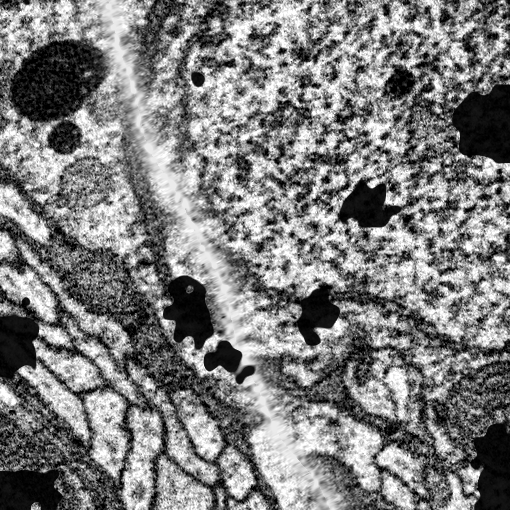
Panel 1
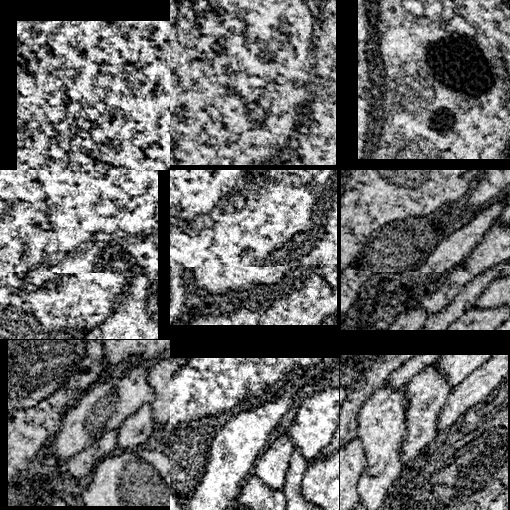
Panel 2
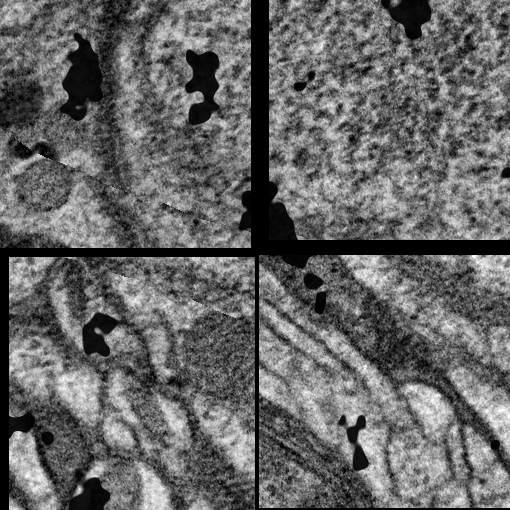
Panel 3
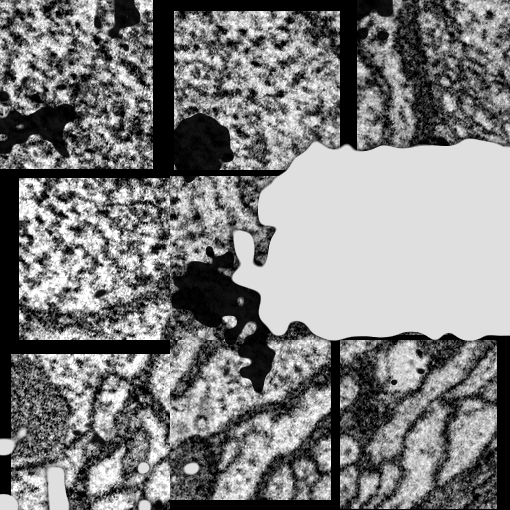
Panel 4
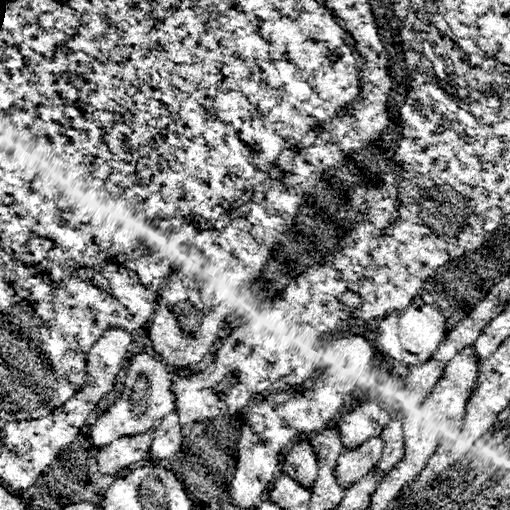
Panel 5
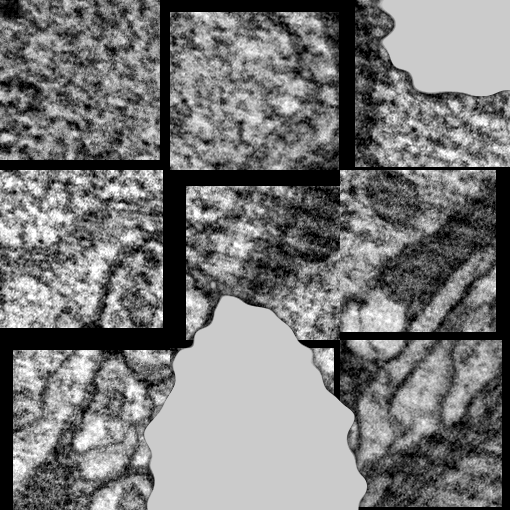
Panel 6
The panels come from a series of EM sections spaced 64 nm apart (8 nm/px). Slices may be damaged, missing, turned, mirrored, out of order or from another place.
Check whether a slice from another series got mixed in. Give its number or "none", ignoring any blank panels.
none

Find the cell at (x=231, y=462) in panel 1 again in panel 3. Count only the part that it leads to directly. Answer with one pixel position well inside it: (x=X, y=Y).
(x=479, y=452)

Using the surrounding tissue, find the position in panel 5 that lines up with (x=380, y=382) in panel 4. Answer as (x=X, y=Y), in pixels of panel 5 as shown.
(x=390, y=349)

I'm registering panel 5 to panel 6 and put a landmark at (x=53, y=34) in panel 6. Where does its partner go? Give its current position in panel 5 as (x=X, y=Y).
(x=104, y=27)

